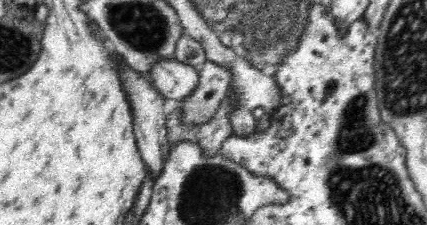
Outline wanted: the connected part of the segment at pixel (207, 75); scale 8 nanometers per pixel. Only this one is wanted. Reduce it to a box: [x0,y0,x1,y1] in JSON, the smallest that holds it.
[178,62,228,126]

